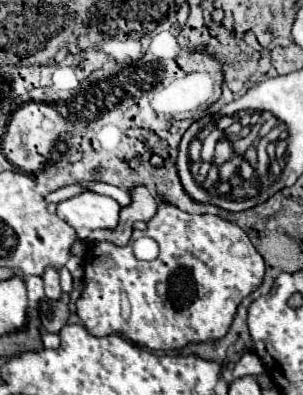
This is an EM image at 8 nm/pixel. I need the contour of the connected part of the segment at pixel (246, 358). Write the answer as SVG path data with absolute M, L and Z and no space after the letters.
M250 351L250 353L244 353L242 359L236 363L236 367L232 371L232 379L238 379L242 375L260 375L264 371L266 371L266 367L264 367L262 359Z

